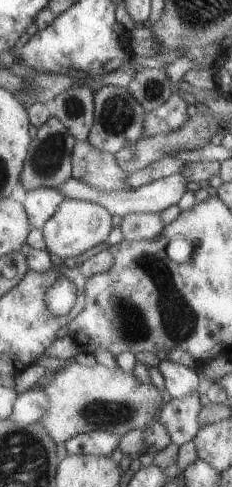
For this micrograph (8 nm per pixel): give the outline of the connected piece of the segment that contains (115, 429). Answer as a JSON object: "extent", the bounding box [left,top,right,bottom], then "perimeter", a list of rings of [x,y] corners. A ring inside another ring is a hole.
{"extent":[38,361,165,443],"perimeter":[[[70,361],[56,372],[48,372],[38,384],[48,392],[51,399],[49,410],[40,422],[46,426],[50,437],[56,443],[59,441],[66,443],[75,435],[94,430],[109,431],[124,437],[132,429],[144,430],[155,421],[157,414],[160,419],[162,407],[165,405],[162,402],[162,391],[151,381],[140,381],[133,372],[126,372],[120,367],[106,367],[106,365],[98,363],[93,366],[85,366]]]}

